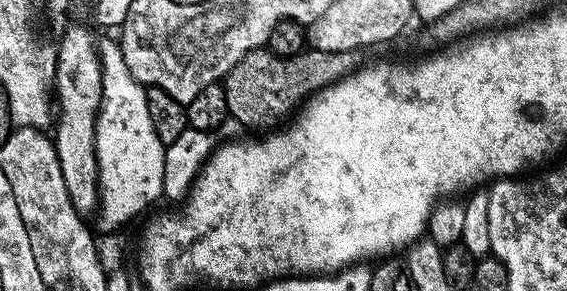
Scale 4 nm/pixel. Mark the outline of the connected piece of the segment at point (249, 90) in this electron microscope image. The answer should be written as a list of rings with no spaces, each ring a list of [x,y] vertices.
[[[269,49],[250,51],[227,73],[224,80],[229,118],[243,128],[274,129],[285,124],[309,100],[325,87],[339,83],[360,66],[357,51],[315,51],[307,49],[287,59],[272,54]]]

